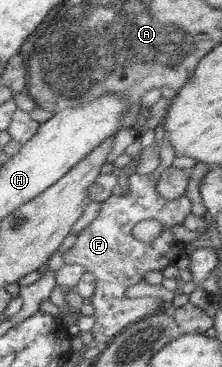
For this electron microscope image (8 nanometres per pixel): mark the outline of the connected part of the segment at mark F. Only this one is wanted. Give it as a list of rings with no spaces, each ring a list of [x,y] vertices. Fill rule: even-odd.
[[[131,171],[128,176],[129,191],[126,196],[110,196],[100,203],[96,218],[80,233],[74,236],[74,243],[64,249],[61,255],[63,264],[79,264],[95,278],[95,290],[90,298],[94,309],[94,323],[90,330],[94,340],[107,343],[130,323],[160,312],[166,303],[160,298],[126,298],[125,291],[143,279],[148,270],[162,271],[166,266],[174,265],[183,245],[173,239],[170,229],[181,225],[191,213],[191,204],[186,196],[176,200],[165,200],[158,195],[154,182],[149,175],[140,175]],[[142,220],[156,220],[162,223],[162,233],[158,239],[144,243],[132,237],[133,227]]]

